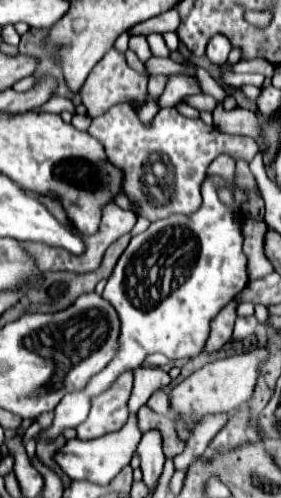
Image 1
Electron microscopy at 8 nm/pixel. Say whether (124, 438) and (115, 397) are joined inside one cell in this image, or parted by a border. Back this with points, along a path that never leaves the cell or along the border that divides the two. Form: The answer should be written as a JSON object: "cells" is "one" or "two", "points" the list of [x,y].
{"cells":"two","points":[[77,437],[80,440],[91,440],[99,438],[104,434],[115,432],[126,424],[129,417]]}

